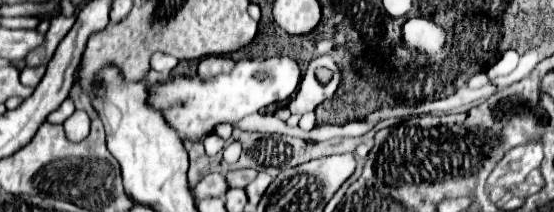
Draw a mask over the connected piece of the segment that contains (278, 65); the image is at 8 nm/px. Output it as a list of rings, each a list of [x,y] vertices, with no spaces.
[[[292,57],[270,59],[240,59],[230,73],[222,73],[210,79],[200,77],[168,77],[160,85],[146,83],[148,105],[158,107],[166,123],[178,131],[182,139],[192,143],[204,141],[218,125],[236,125],[240,119],[252,113],[264,111],[268,105],[290,99],[300,85],[300,65]]]

